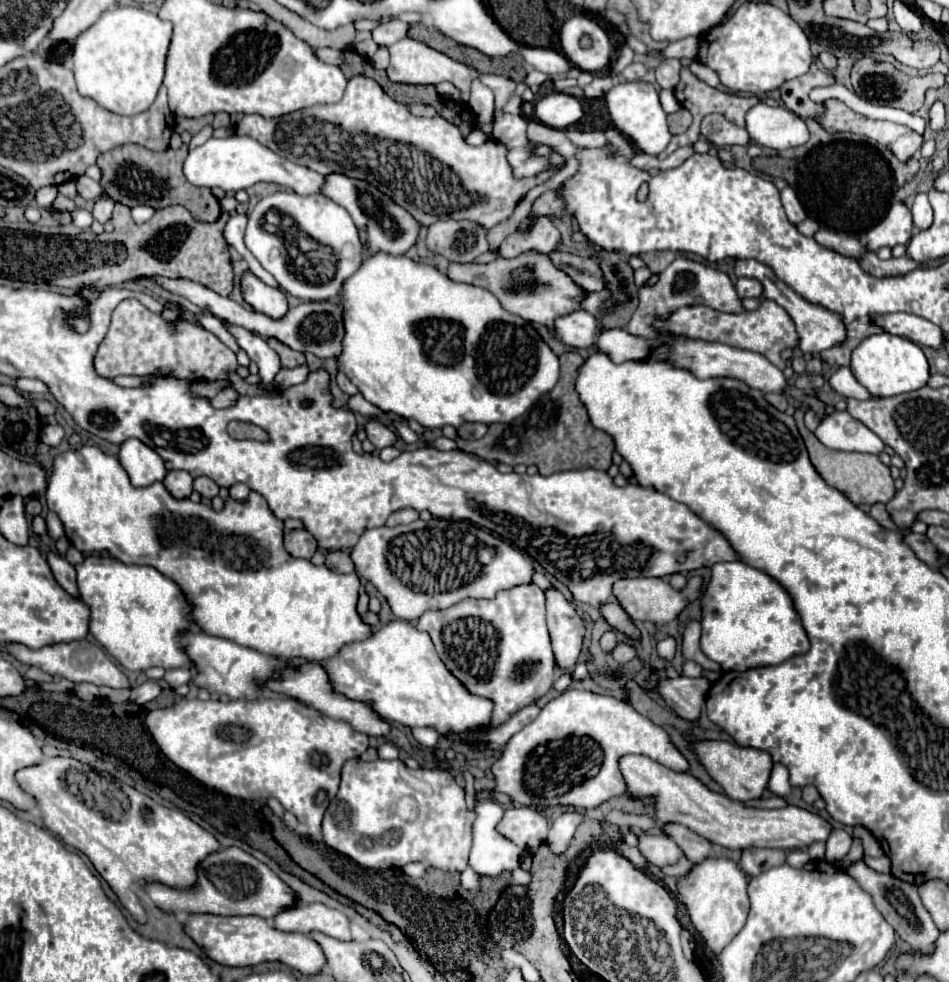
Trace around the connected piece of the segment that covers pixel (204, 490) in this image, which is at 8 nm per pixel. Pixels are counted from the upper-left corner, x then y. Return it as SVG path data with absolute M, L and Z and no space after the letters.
M200 476L200 478L194 480L194 490L202 498L208 498L208 500L212 500L214 496L218 496L218 484L214 480L210 480L210 478L204 478L204 476Z

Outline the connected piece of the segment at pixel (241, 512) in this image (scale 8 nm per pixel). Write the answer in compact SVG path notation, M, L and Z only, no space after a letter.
M82 446L80 450L68 450L56 456L54 470L48 478L46 502L58 514L68 540L80 552L90 554L102 550L124 564L154 566L160 574L180 584L194 604L194 622L212 636L228 638L268 656L316 662L336 656L346 644L372 636L372 628L356 610L360 588L356 572L336 574L326 566L314 566L310 560L292 558L282 546L282 520L268 510L266 500L256 492L250 492L246 502L228 498L224 510L216 512L202 502L194 504L188 498L172 498L162 482L134 488L114 456L104 454L96 446Z

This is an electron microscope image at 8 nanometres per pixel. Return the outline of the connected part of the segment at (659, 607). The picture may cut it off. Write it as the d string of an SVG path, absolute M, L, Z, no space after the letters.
M632 578L632 580L618 580L618 582L614 582L614 596L616 596L618 604L624 608L624 612L632 620L638 620L638 622L650 620L654 624L666 624L666 622L674 620L684 610L684 606L690 600L698 598L700 586L702 586L702 580L700 578L692 578L692 580L688 580L688 586L682 592L676 592L662 578Z

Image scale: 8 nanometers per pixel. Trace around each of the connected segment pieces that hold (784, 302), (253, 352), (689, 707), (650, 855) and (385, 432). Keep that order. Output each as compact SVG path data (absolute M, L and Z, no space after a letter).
M736 260L736 270L734 272L736 272L736 276L756 278L762 284L762 290L764 290L762 298L774 300L778 306L782 306L788 312L788 316L792 318L792 322L796 326L798 348L800 348L802 354L818 354L818 352L822 352L822 350L826 350L826 348L830 348L830 346L834 346L834 344L838 344L846 338L846 330L844 330L844 324L842 324L838 314L828 312L820 306L814 306L814 304L802 300L794 290L790 290L784 282L780 282L766 264L758 262L758 260Z
M228 326L228 330L236 336L240 348L248 354L252 362L260 368L260 378L264 384L272 384L274 376L280 370L280 358L278 354L268 346L268 342L248 330L240 330L240 326Z
M678 676L674 680L672 678L660 680L658 692L664 698L664 702L678 712L678 716L694 724L700 718L700 708L706 700L708 688L710 688L708 678Z
M640 834L640 850L652 866L670 866L684 858L684 850L664 834Z
M370 420L366 424L366 434L368 434L368 440L378 448L386 448L386 446L392 446L396 442L396 432L392 432L386 424L382 424L380 420Z

